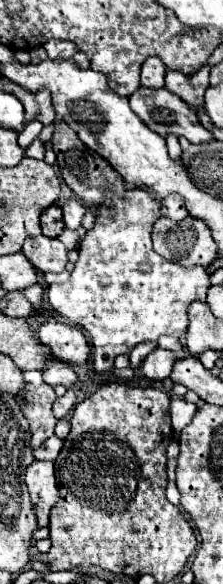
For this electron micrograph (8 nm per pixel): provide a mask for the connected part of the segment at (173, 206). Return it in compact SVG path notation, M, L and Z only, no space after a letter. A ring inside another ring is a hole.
M170 195L164 199L164 207L166 207L166 217L174 219L174 221L182 221L184 217L188 217L188 211L184 207L184 199L180 195Z

